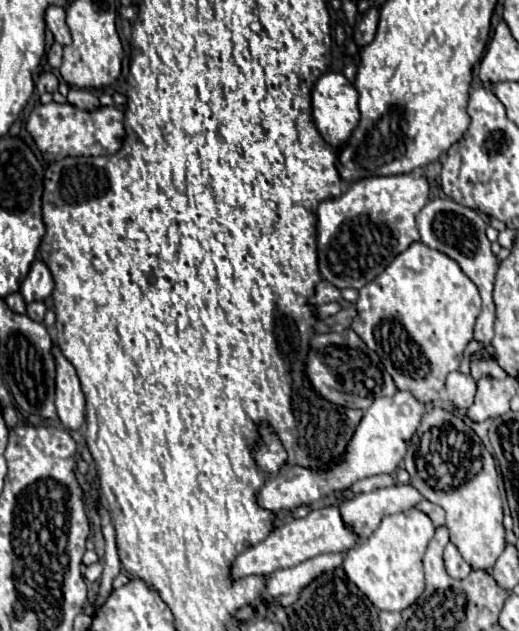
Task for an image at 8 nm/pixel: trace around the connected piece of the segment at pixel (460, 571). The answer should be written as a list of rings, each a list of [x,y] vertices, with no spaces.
[[[453,543],[445,547],[445,569],[453,579],[463,579],[471,573],[471,567],[465,563],[465,559],[461,557],[459,549]]]

